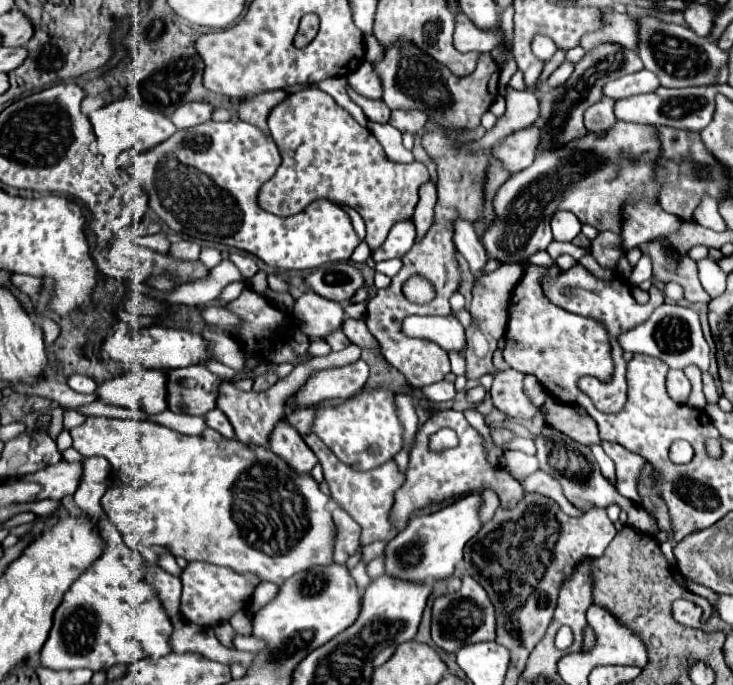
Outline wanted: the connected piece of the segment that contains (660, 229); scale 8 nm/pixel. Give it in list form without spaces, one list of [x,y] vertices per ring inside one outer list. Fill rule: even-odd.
[[[638,202],[624,208],[624,224],[622,224],[622,240],[624,248],[630,250],[644,242],[652,242],[658,238],[666,238],[682,224],[674,214],[664,212],[660,206],[652,202]]]

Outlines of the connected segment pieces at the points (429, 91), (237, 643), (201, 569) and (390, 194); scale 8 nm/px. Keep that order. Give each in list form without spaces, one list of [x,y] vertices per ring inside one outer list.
[[[400,40],[394,46],[384,46],[382,60],[374,62],[374,70],[382,80],[384,96],[388,108],[416,108],[424,110],[434,122],[474,130],[480,124],[480,116],[492,106],[498,90],[498,64],[486,52],[480,56],[478,66],[472,74],[458,78],[450,74],[446,66],[434,62],[428,54],[422,54],[412,42]]]
[[[240,634],[234,636],[232,644],[234,644],[234,650],[242,650],[242,652],[256,652],[256,650],[260,650],[264,646],[254,636],[240,636]]]
[[[190,562],[180,574],[182,580],[182,602],[180,614],[198,626],[216,626],[222,620],[228,620],[234,612],[242,610],[254,594],[254,588],[260,580],[254,574],[238,574],[230,568],[214,566],[208,562]]]
[[[306,88],[290,94],[284,102],[280,102],[268,116],[268,128],[274,138],[274,142],[280,148],[282,164],[276,170],[276,174],[260,188],[258,192],[258,204],[280,216],[292,216],[302,212],[310,202],[314,200],[330,200],[340,206],[354,208],[364,224],[366,224],[366,244],[376,250],[388,236],[390,228],[396,222],[408,220],[414,214],[414,206],[418,202],[418,188],[420,184],[428,182],[428,170],[422,162],[412,164],[396,164],[386,160],[386,154],[380,146],[380,142],[374,138],[374,134],[360,126],[342,106],[336,104],[332,96],[318,88]]]

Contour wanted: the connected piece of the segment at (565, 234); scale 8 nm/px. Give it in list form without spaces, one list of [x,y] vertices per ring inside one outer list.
[[[558,210],[558,214],[552,216],[550,224],[552,224],[554,240],[558,242],[570,242],[580,234],[580,226],[582,226],[572,212],[564,212],[564,210]]]

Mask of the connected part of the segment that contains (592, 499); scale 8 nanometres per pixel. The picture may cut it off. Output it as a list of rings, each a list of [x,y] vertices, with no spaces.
[[[544,428],[542,434],[534,440],[536,444],[536,458],[540,462],[540,470],[548,472],[550,476],[554,476],[560,486],[564,496],[570,500],[572,506],[576,506],[580,512],[588,512],[592,508],[608,508],[610,504],[618,504],[626,514],[628,514],[628,526],[632,526],[638,532],[644,534],[658,534],[658,526],[648,518],[648,514],[642,508],[636,508],[630,500],[626,500],[622,494],[618,494],[618,490],[612,486],[612,482],[600,472],[600,466],[596,464],[594,456],[590,454],[590,450],[574,440],[570,440],[568,436]]]

